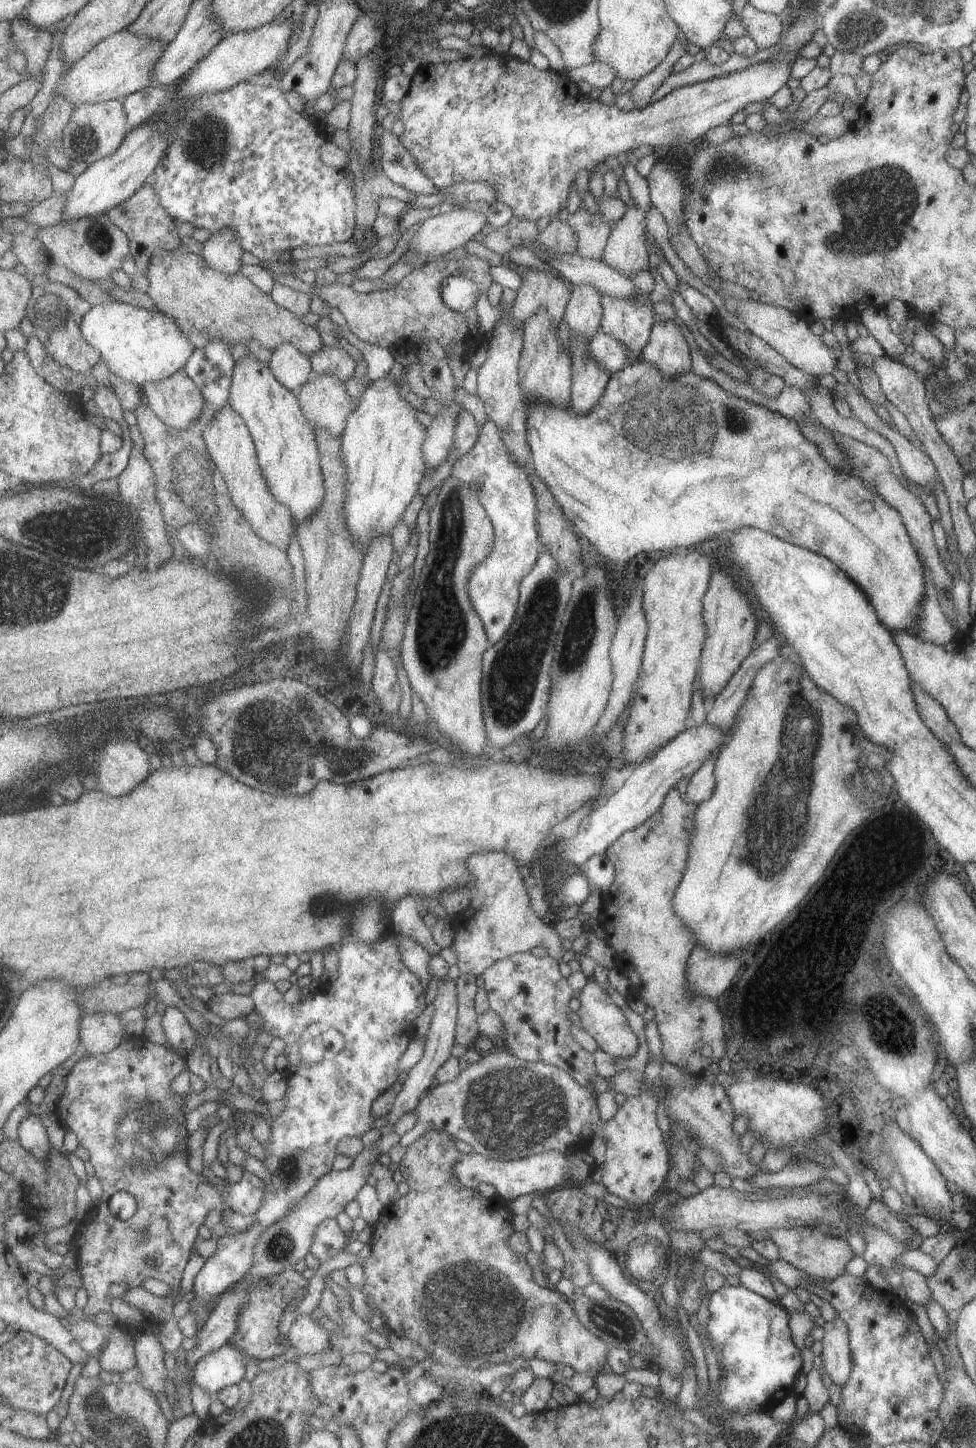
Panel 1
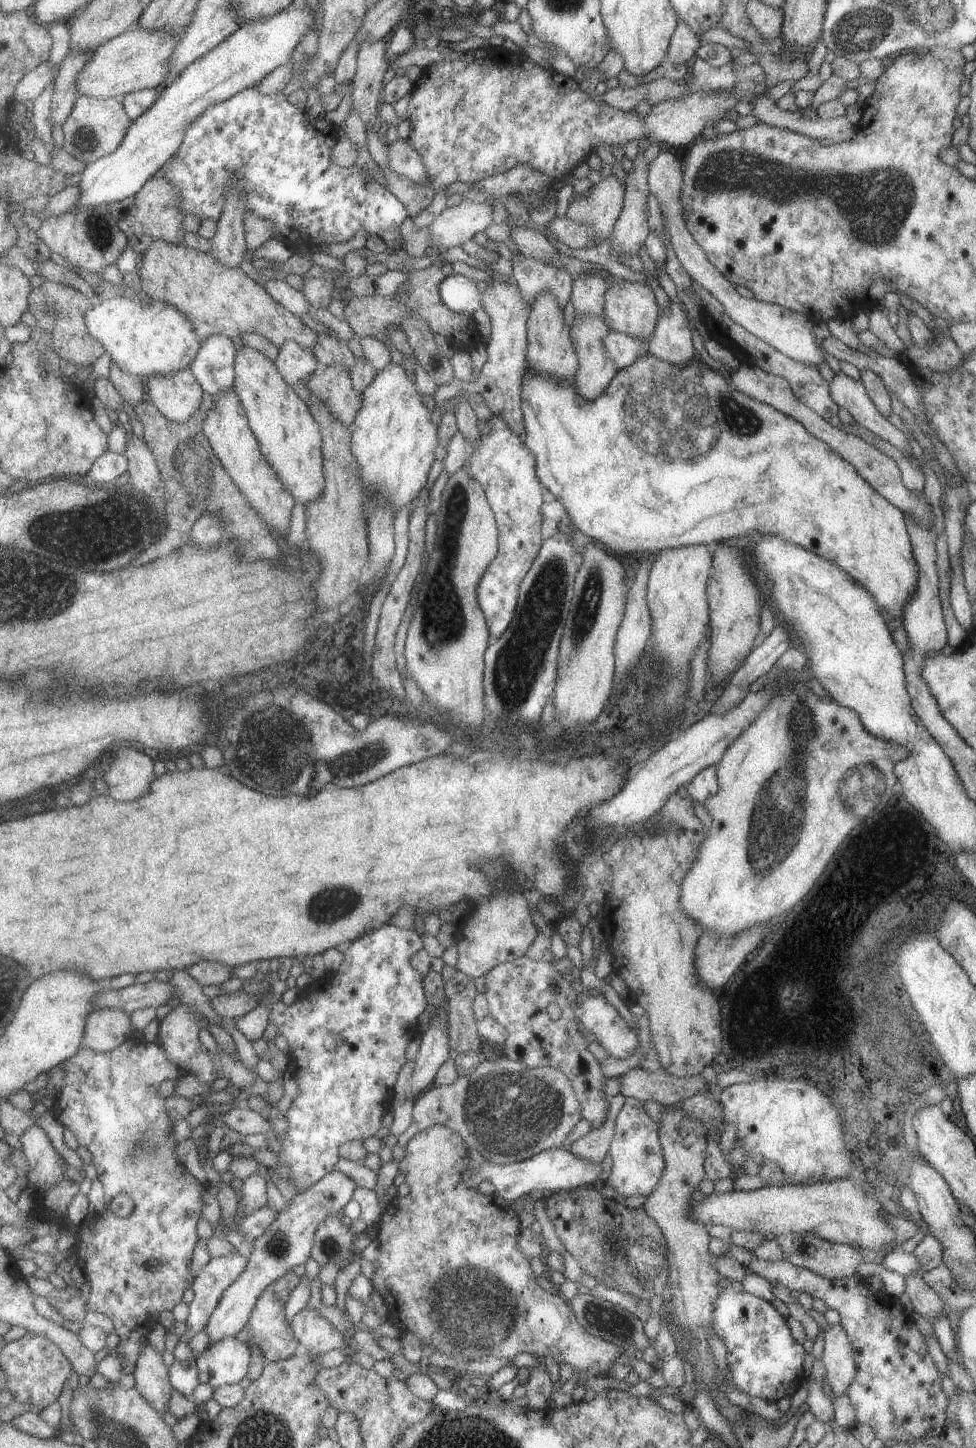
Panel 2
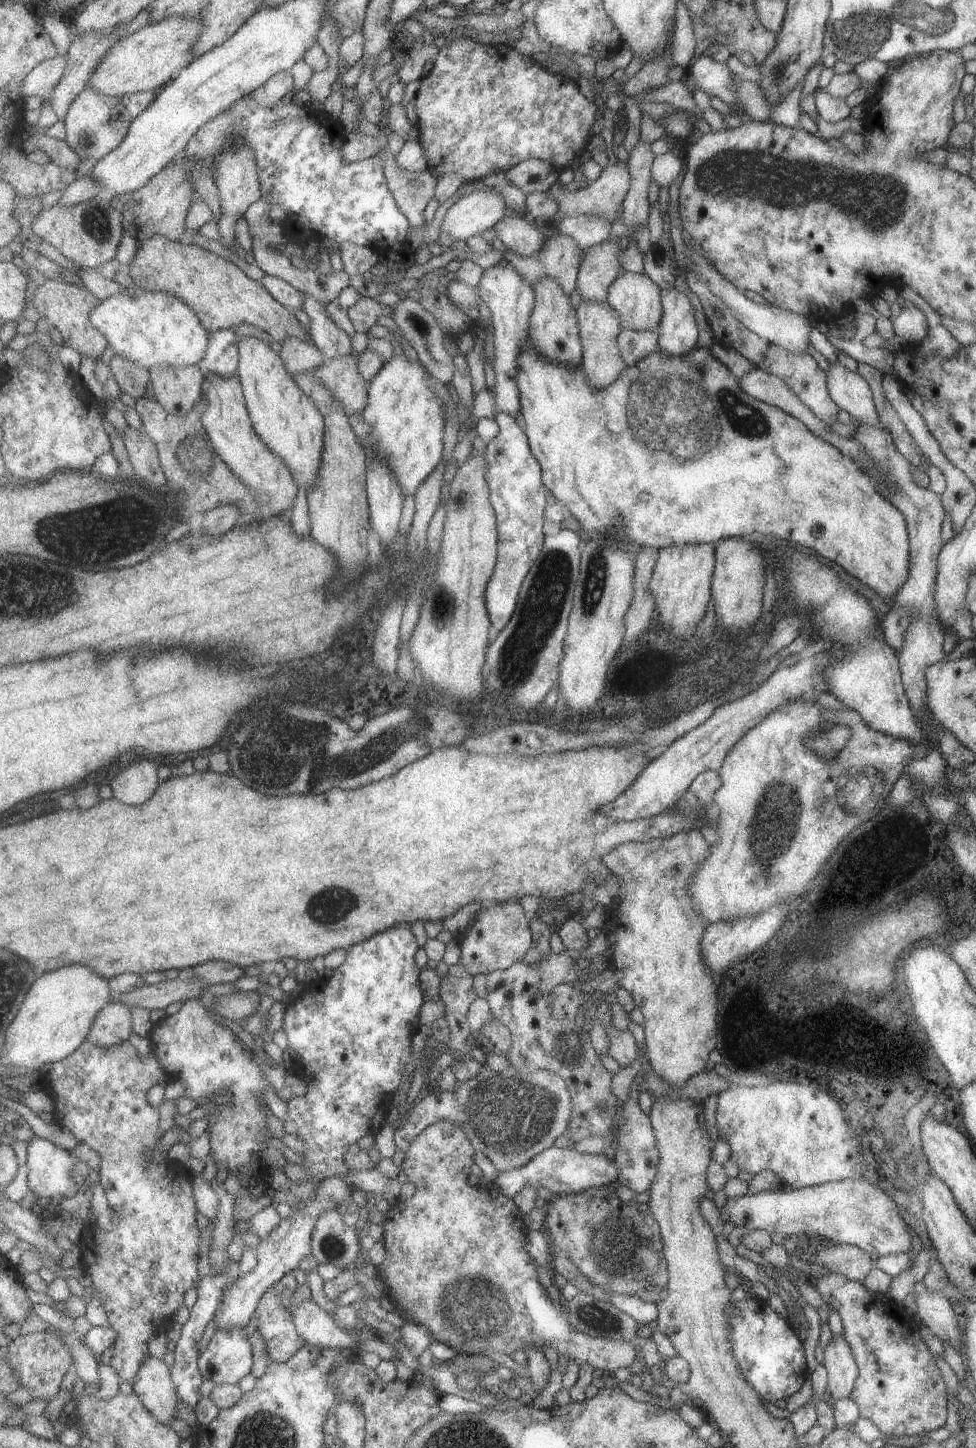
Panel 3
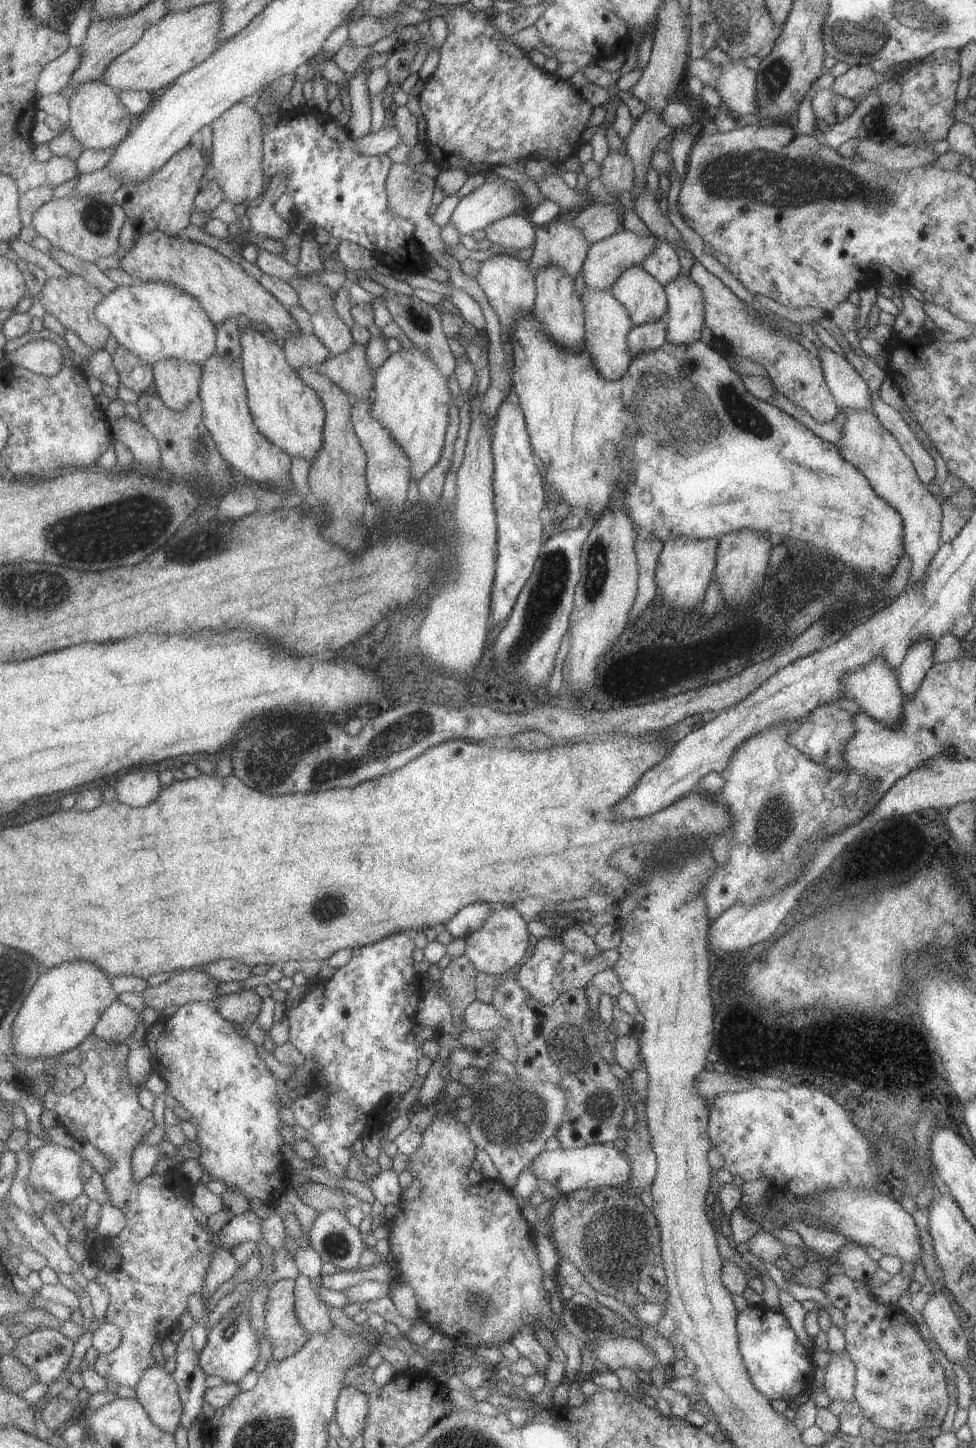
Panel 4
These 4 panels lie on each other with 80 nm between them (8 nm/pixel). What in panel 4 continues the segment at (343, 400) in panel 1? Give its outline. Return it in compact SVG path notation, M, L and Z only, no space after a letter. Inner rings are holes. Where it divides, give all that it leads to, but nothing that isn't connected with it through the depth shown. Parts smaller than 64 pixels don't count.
M354 343L347 352L332 356L317 370L341 386L352 401L374 394L375 373L369 368L367 347L363 344Z

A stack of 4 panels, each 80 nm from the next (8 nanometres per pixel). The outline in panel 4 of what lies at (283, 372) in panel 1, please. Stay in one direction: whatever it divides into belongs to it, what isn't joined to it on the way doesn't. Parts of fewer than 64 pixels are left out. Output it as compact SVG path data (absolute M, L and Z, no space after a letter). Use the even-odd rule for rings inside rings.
M314 333L287 338L284 350L289 364L298 373L303 366L318 368L332 357L331 350Z

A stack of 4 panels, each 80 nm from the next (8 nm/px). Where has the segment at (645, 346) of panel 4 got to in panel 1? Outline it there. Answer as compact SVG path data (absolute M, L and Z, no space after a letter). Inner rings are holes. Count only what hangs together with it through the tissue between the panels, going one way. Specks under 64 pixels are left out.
M598 328L590 338L588 353L609 374L622 369L628 362L628 352L623 343L613 339Z

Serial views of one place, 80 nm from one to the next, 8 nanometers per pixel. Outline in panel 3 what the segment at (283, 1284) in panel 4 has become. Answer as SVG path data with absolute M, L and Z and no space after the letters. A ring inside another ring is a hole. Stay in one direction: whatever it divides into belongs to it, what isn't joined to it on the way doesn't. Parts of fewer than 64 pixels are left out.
M293 1272L288 1273L279 1283L273 1284L267 1293L263 1296L260 1301L258 1312L255 1316L257 1320L257 1326L259 1327L259 1332L262 1337L267 1341L267 1350L269 1353L269 1358L271 1361L276 1361L277 1363L285 1363L294 1358L301 1349L303 1349L307 1342L303 1340L301 1334L299 1334L297 1326L294 1322L294 1309L291 1308L291 1304L294 1304L294 1295L298 1291L298 1278L294 1276Z

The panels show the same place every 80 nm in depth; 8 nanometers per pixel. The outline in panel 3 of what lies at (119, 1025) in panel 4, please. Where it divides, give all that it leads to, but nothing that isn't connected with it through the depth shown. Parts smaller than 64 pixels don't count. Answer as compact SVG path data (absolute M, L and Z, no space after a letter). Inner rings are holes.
M116 1000L107 1004L106 1008L99 1012L87 1040L101 1048L111 1048L130 1041L133 1034L132 1010L127 1004Z

